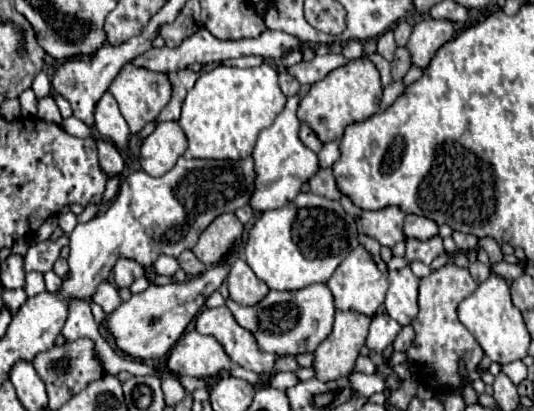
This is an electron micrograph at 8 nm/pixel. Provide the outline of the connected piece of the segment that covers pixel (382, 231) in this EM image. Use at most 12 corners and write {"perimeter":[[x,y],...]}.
{"perimeter":[[347,196],[339,204],[355,218],[359,232],[393,248],[403,236],[401,208],[369,212]]}

